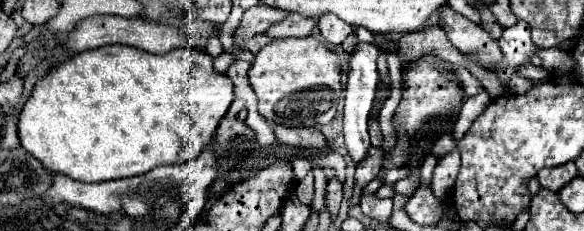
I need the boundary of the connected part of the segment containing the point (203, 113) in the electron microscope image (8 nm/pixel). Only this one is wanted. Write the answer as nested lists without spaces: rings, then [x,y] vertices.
[[[106,45],[76,53],[52,65],[34,85],[18,119],[20,145],[48,171],[66,173],[78,181],[112,181],[142,175],[158,165],[186,163],[214,139],[220,119],[234,99],[234,83],[212,67],[212,57],[196,47],[176,47],[168,53],[148,53],[128,45]]]

